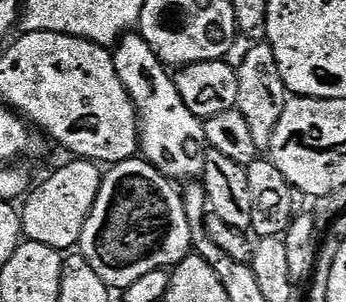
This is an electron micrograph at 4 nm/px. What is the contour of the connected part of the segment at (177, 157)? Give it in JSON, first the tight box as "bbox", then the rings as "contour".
{"bbox":[113,35,208,179],"contour":[[[130,35],[113,50],[114,66],[134,104],[140,120],[140,153],[164,176],[198,179],[206,172],[208,142],[203,118],[192,115],[180,97],[171,70],[140,35]]]}

